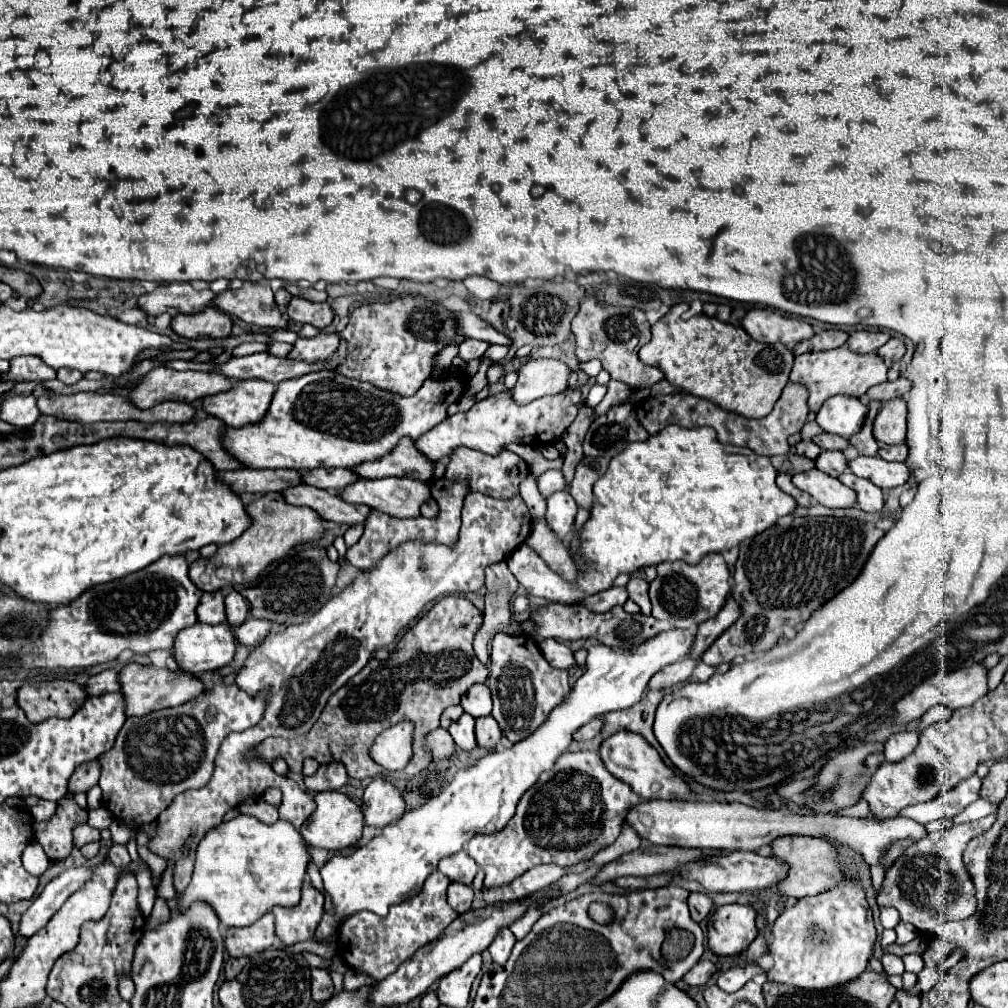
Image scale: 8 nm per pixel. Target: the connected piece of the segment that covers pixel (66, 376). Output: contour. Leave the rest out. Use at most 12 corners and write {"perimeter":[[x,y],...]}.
{"perimeter":[[59,369],[57,379],[73,385],[83,379],[83,373]]}

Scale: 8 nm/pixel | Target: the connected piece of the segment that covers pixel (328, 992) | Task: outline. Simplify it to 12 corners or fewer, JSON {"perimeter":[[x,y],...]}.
{"perimeter":[[311,969],[311,993],[317,1003],[335,995],[331,977],[323,969]]}

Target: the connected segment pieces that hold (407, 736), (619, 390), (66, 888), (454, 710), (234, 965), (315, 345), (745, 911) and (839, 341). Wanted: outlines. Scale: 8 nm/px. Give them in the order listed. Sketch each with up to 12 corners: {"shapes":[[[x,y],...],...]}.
{"shapes":[[[411,721],[385,729],[369,749],[387,771],[403,769],[413,755]],[[619,381],[607,383],[607,395],[595,408],[595,417],[631,395]],[[67,869],[23,913],[17,937],[31,937],[89,879]],[[461,705],[445,709],[441,727],[449,729],[463,715]],[[249,957],[229,959],[225,963],[225,977],[237,977]],[[319,333],[297,339],[287,357],[325,361],[335,353],[339,335]],[[723,905],[707,923],[707,945],[733,957],[757,937],[755,909]],[[839,329],[821,331],[793,347],[795,355],[829,351],[845,345],[849,335]]]}

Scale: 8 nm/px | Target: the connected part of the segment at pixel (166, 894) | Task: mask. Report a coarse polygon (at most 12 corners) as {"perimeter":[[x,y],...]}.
{"perimeter":[[168,861],[156,896],[165,900],[175,898],[173,861]]}

